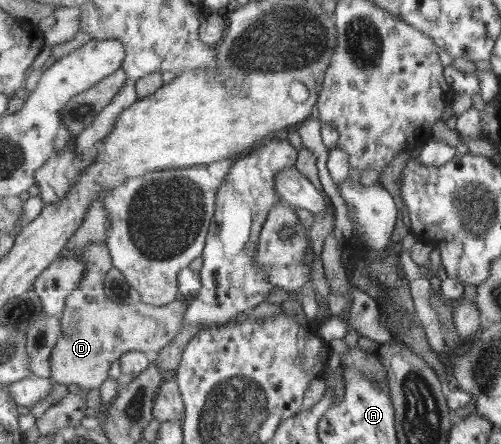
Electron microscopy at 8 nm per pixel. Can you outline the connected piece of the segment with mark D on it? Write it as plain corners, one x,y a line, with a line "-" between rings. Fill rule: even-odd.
91,243
77,261
87,266
87,273
81,281
81,287
67,299
61,314
62,334
50,357
50,364
52,377
60,386
95,390
109,378
113,361
117,361
124,353
143,351
155,358
163,347
168,347
184,324
190,302
180,298
162,307
143,302
136,305
117,304
106,295
105,289
105,277
114,269
109,247

